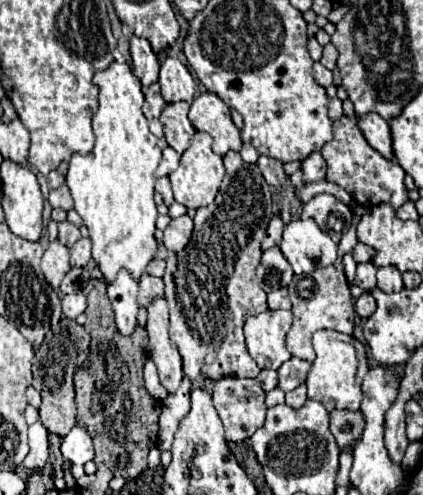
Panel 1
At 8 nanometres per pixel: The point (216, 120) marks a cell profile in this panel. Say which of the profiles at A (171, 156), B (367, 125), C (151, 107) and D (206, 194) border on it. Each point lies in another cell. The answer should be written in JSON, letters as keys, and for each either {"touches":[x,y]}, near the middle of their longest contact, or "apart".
{"A":"apart","B":"apart","C":"apart","D":{"touches":[211,143]}}

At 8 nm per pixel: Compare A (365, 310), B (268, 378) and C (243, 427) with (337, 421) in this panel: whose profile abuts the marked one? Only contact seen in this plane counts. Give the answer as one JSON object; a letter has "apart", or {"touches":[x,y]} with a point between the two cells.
{"A":"apart","B":"apart","C":"apart"}

